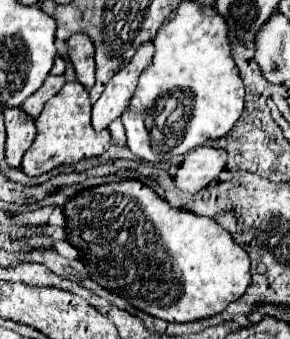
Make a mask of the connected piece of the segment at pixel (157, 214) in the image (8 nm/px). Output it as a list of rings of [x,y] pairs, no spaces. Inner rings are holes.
[[[138,180],[82,190],[66,204],[64,216],[68,222],[68,242],[82,256],[82,264],[88,268],[92,280],[126,298],[134,308],[166,322],[194,322],[222,314],[226,306],[238,300],[252,282],[250,256],[234,242],[228,230],[212,218],[172,208]]]

